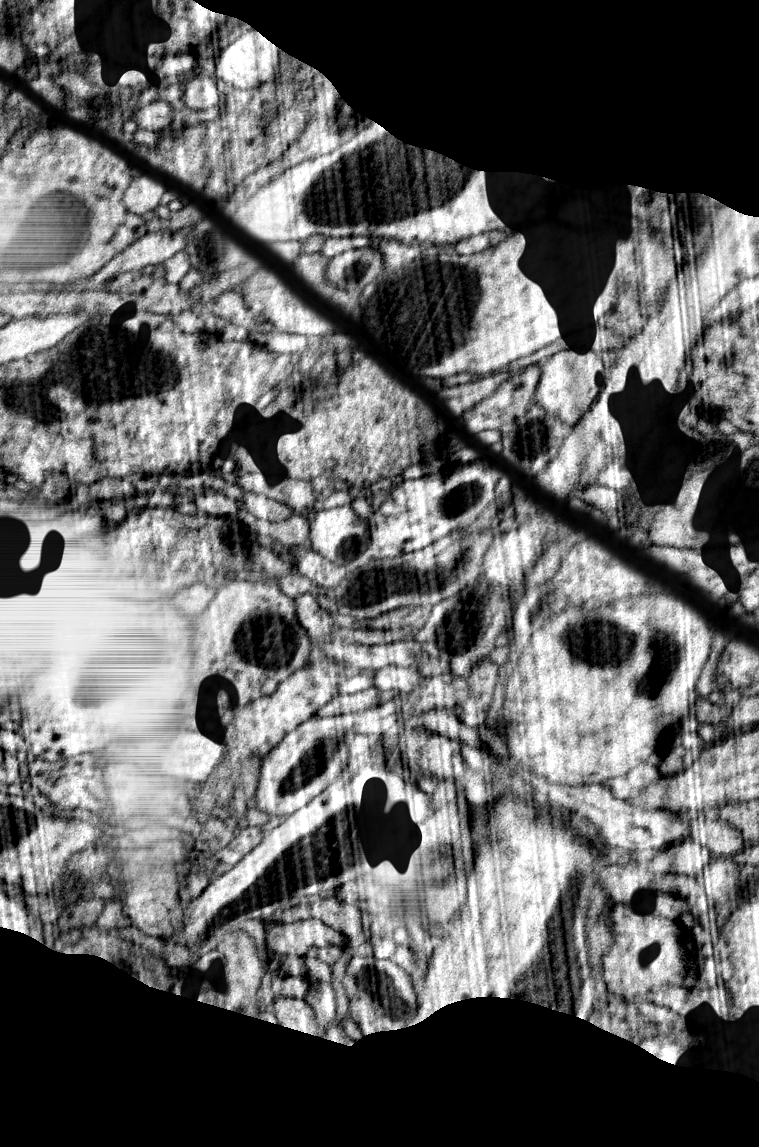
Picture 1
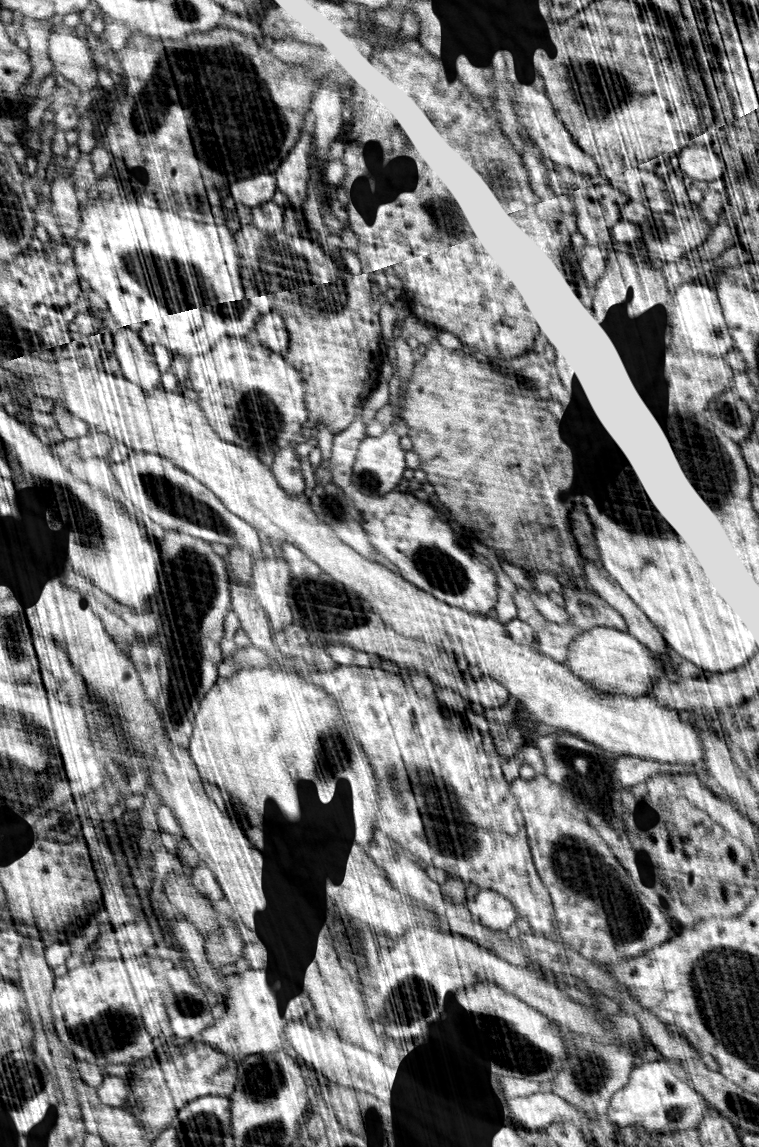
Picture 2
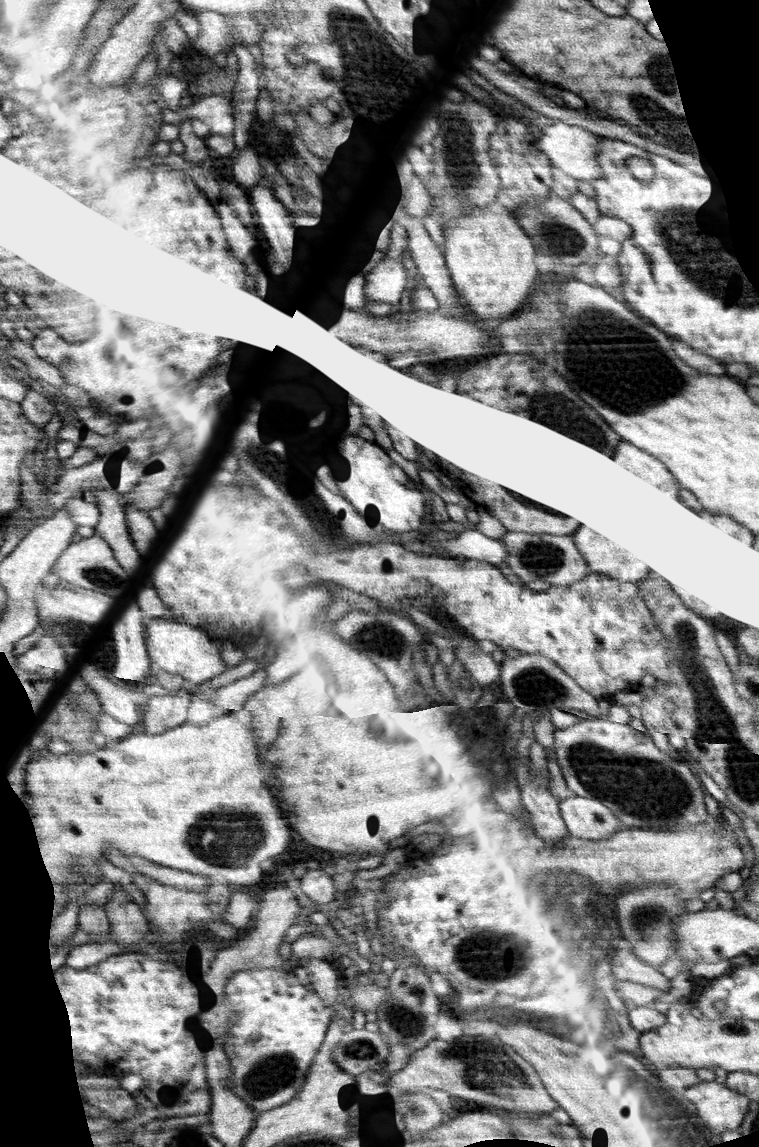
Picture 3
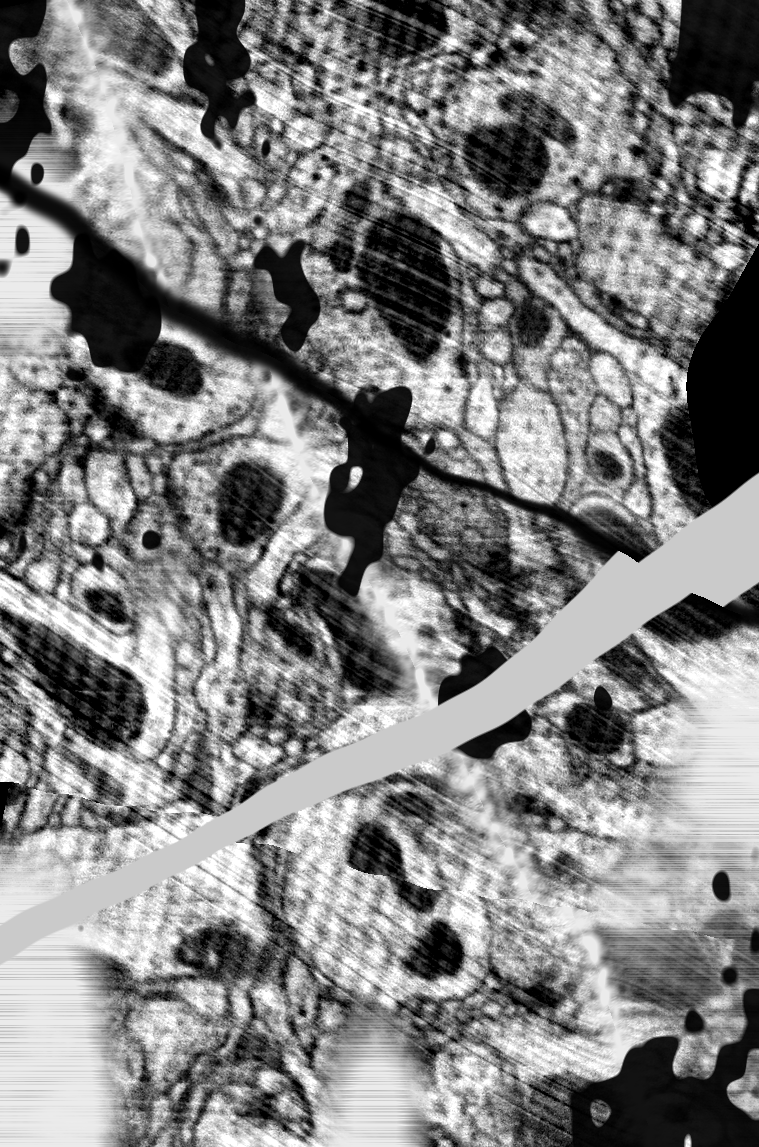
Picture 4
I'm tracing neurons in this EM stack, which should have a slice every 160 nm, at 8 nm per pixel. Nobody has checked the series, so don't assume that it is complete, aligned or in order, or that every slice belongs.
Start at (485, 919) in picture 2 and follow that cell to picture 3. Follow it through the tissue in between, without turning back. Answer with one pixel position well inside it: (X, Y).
(586, 818)

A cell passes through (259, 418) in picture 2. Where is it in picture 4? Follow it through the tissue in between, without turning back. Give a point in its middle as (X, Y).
(229, 499)

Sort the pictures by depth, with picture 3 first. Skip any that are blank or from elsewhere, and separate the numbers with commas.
3, 4, 1, 2

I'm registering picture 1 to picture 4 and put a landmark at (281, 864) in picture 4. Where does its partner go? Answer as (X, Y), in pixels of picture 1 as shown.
(531, 759)

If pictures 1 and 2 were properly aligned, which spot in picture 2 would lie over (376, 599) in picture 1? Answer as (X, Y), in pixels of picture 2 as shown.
(327, 518)

